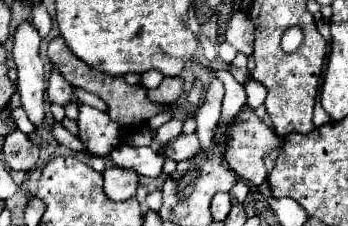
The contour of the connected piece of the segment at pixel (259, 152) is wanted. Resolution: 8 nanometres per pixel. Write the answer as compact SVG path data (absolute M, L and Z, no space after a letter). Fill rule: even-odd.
M244 105L240 113L234 117L234 121L228 127L228 149L226 149L226 161L230 167L244 179L248 179L254 185L262 185L266 181L266 169L264 169L264 157L272 151L280 151L284 147L284 139L276 135L258 115L254 109Z

